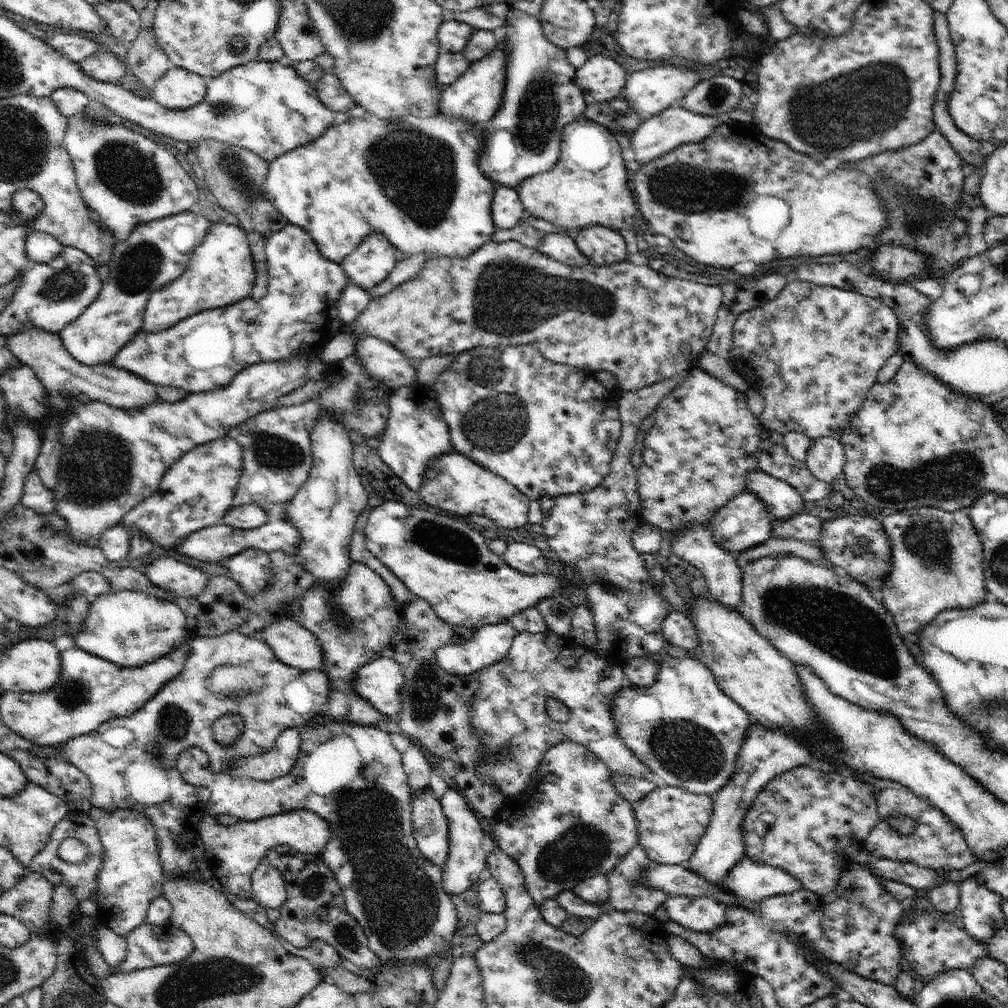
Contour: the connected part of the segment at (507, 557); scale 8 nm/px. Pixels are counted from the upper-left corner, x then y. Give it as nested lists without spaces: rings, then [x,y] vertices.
[[[510,543],[501,558],[513,570],[524,575],[538,575],[546,573],[547,560],[536,546],[525,543]]]

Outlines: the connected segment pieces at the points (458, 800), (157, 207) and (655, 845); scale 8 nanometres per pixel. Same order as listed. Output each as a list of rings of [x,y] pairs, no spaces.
[[[449,788],[439,800],[443,816],[448,822],[449,829],[449,858],[443,868],[442,889],[448,895],[457,896],[467,892],[475,886],[479,874],[487,866],[488,853],[482,848],[484,833],[474,812],[465,802],[464,796],[456,790]]]
[[[81,113],[69,120],[63,144],[72,160],[77,188],[84,203],[100,215],[102,224],[113,234],[114,245],[126,240],[139,225],[189,211],[199,200],[194,180],[186,174],[186,170],[168,150],[141,133],[122,127],[122,124],[92,121]]]
[[[665,784],[650,792],[633,806],[637,819],[638,845],[660,865],[684,865],[694,855],[697,845],[709,826],[713,797],[688,793]]]

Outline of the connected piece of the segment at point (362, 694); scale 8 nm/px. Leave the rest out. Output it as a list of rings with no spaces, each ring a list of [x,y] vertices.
[[[390,654],[380,656],[373,662],[362,666],[355,674],[353,692],[373,708],[376,708],[385,717],[397,717],[402,709],[401,687],[404,683],[404,670],[406,666],[398,664],[391,659]]]

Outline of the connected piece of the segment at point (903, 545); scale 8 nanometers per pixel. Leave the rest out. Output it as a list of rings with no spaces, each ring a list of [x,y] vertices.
[[[921,507],[920,509],[909,509],[898,513],[891,514],[886,517],[883,522],[883,530],[889,541],[891,551],[892,569],[888,577],[884,580],[884,585],[881,587],[882,604],[891,613],[894,623],[897,625],[899,634],[912,644],[919,644],[919,635],[921,631],[932,621],[938,617],[939,613],[951,609],[968,609],[975,608],[975,605],[983,604],[986,601],[987,591],[986,582],[983,572],[983,545],[978,537],[977,531],[974,529],[973,523],[970,521],[966,509],[950,513],[935,507]]]

